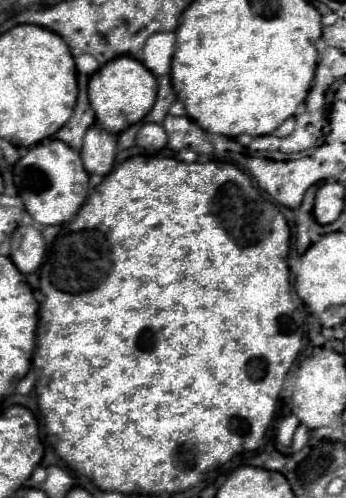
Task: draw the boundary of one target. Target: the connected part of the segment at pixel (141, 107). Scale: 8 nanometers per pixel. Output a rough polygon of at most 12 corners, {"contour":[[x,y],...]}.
{"contour":[[134,57],[102,65],[88,85],[106,131],[138,123],[156,77]]}

